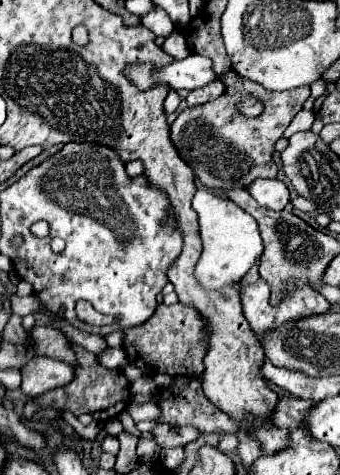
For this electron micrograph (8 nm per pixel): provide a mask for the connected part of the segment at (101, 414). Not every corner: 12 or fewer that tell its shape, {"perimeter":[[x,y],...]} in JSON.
{"perimeter":[[71,344],[75,378],[28,401],[67,408],[107,422],[131,400],[123,370],[99,366],[95,354]]}

